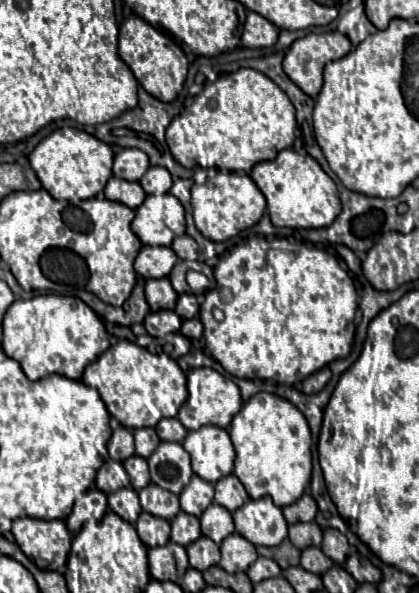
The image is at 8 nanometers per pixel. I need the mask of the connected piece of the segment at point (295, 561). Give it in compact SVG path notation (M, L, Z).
M285 539L281 545L277 545L277 547L269 547L267 549L269 551L269 557L273 559L273 561L277 561L277 565L285 571L287 567L291 567L291 565L299 565L299 555L301 555L301 551L297 549L297 547L293 547L293 543L289 541L289 539Z

